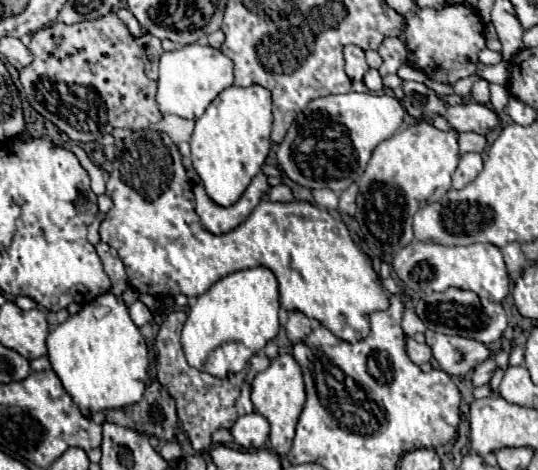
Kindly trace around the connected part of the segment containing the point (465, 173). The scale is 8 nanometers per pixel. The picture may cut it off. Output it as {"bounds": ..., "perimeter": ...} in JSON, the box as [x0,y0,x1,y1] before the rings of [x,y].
{"bounds":[452,153,482,189],"perimeter":[[[466,153],[466,155],[462,155],[460,165],[458,165],[458,169],[456,169],[454,177],[452,177],[452,187],[454,189],[466,187],[468,183],[472,183],[478,177],[480,171],[482,171],[482,157],[480,157],[480,153]]]}

